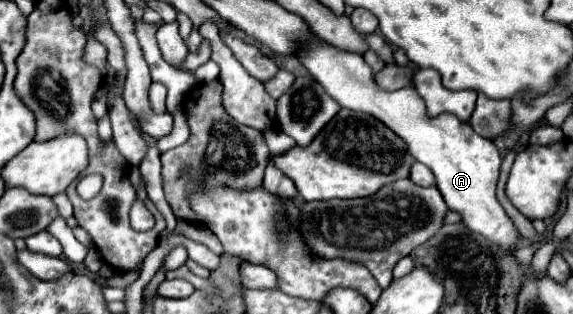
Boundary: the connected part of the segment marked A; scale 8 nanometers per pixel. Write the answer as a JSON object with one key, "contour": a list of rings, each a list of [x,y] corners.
{"contour":[[[312,41],[306,47],[300,51],[298,59],[326,89],[326,93],[346,109],[372,113],[372,117],[384,121],[386,127],[402,137],[414,159],[432,169],[436,187],[442,193],[448,209],[460,213],[462,223],[470,233],[486,237],[488,241],[498,245],[502,253],[514,253],[518,249],[520,233],[496,199],[496,183],[502,159],[498,147],[490,139],[480,137],[468,123],[460,121],[456,115],[428,117],[424,99],[416,93],[414,87],[404,87],[394,93],[380,91],[372,79],[374,73],[370,65],[362,59],[360,53],[342,51],[320,41]]]}

